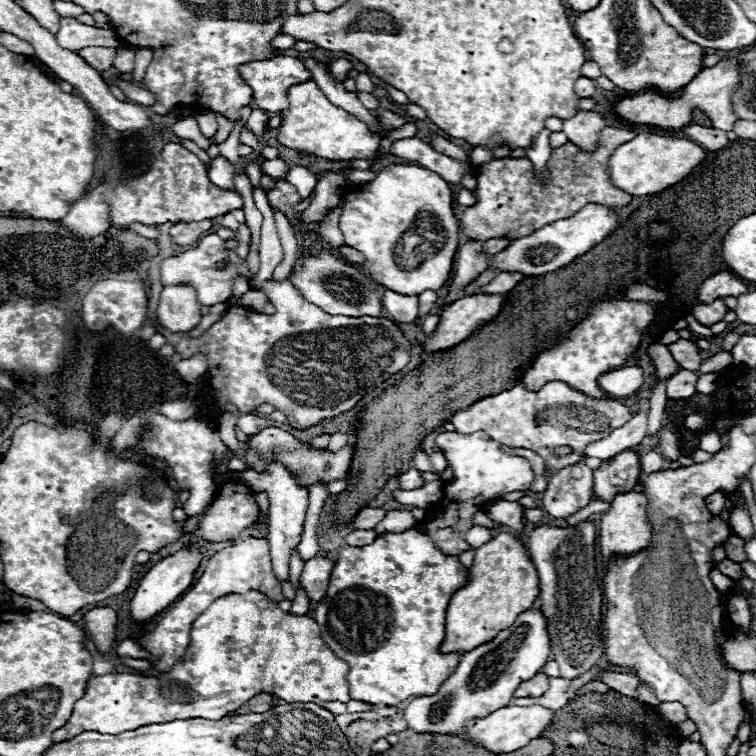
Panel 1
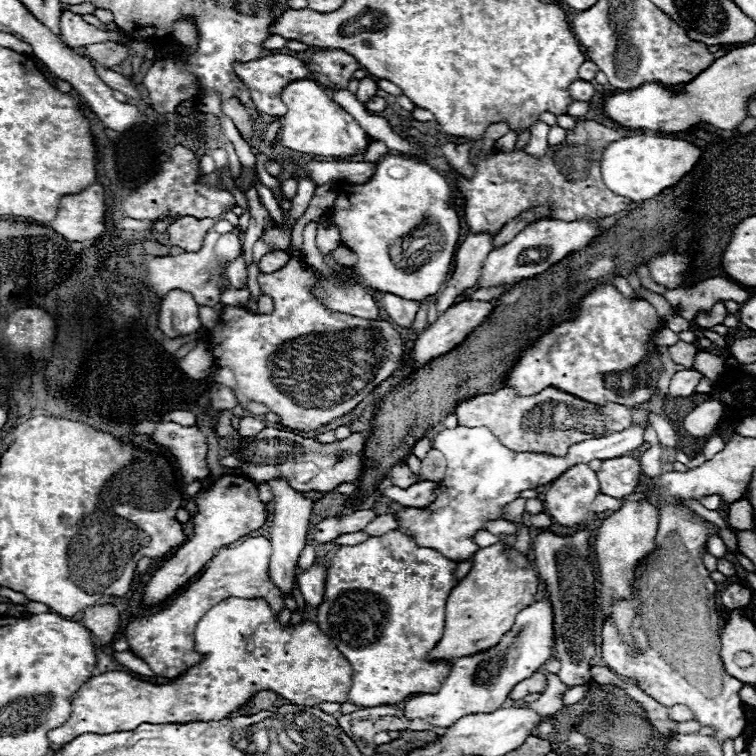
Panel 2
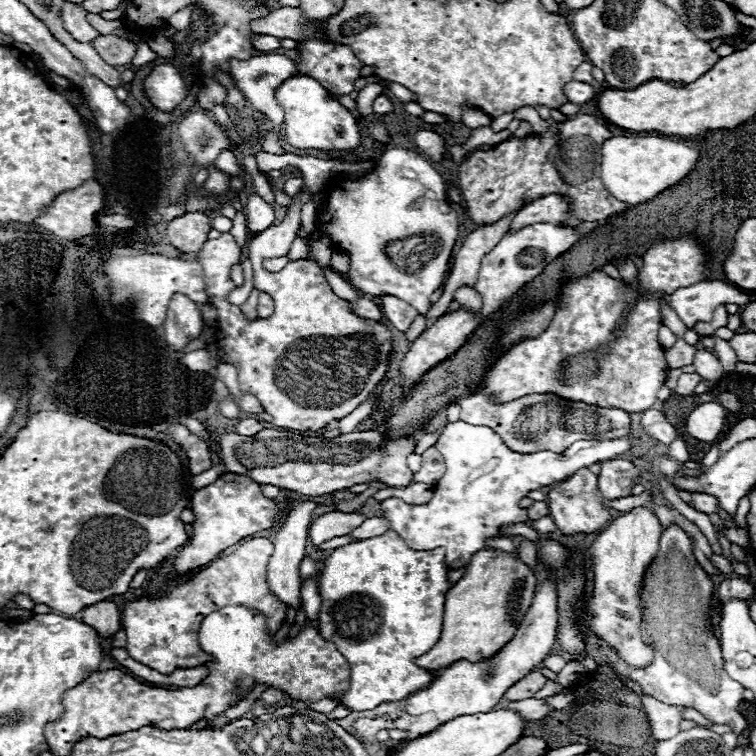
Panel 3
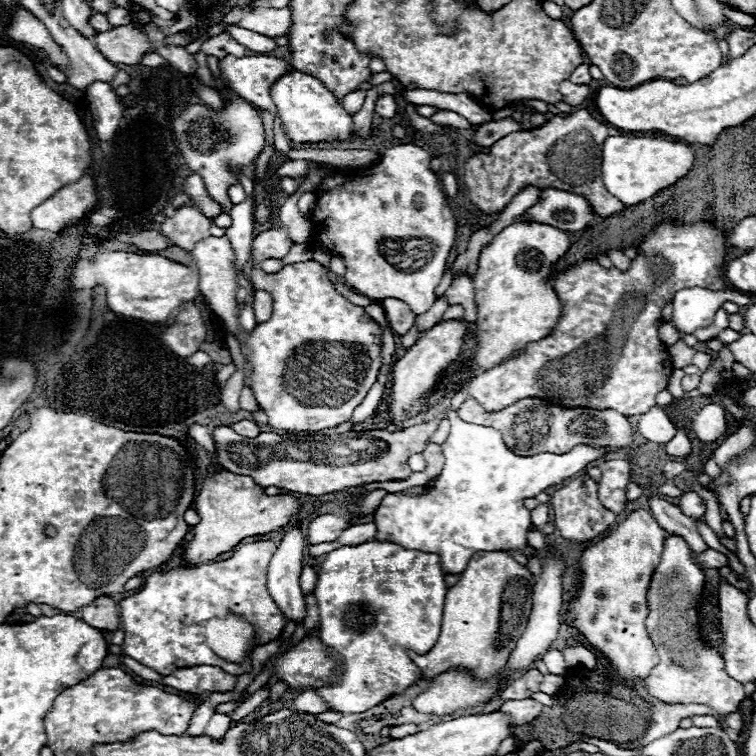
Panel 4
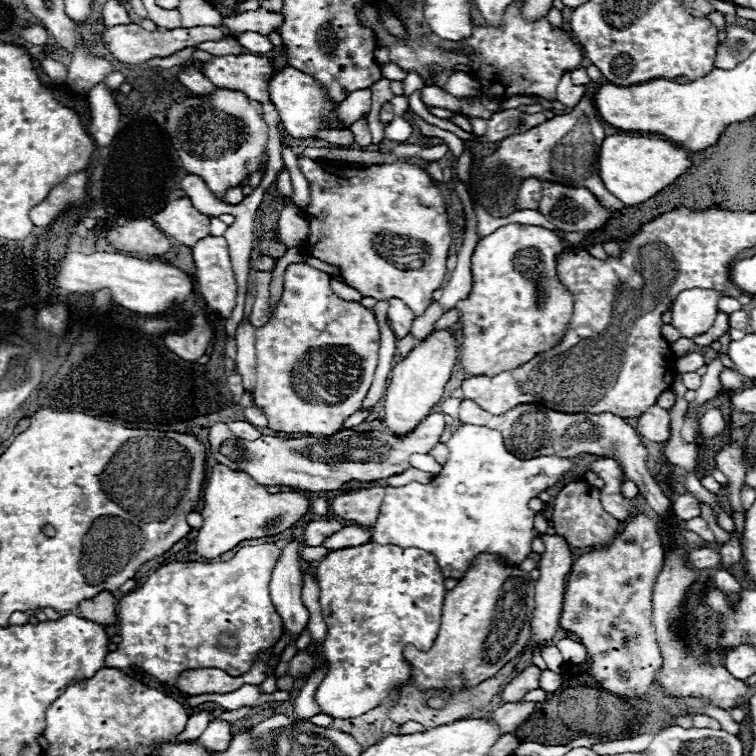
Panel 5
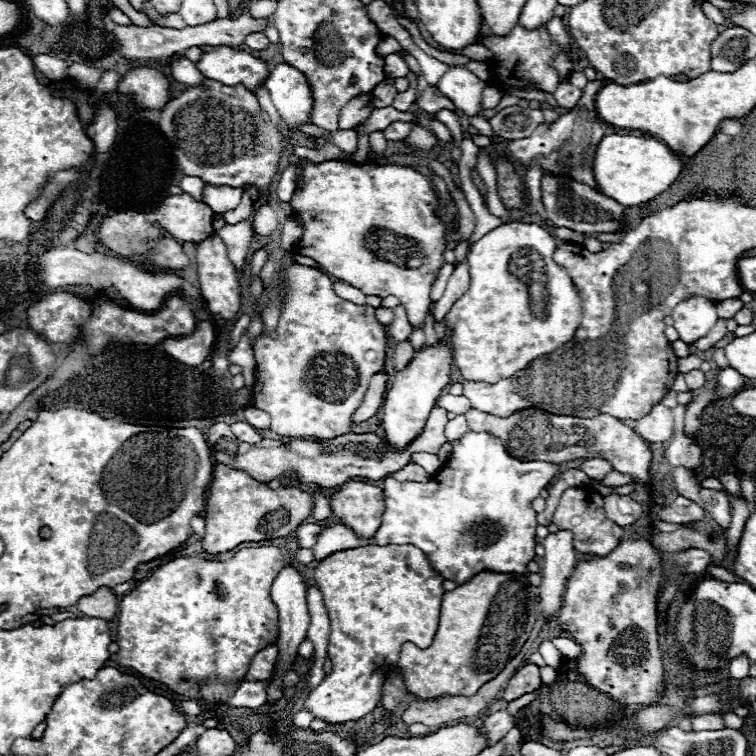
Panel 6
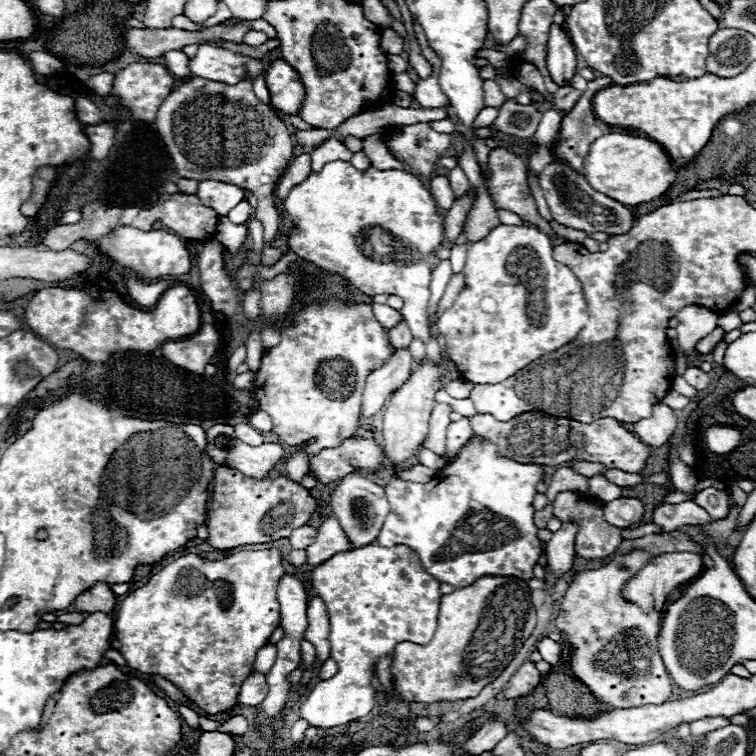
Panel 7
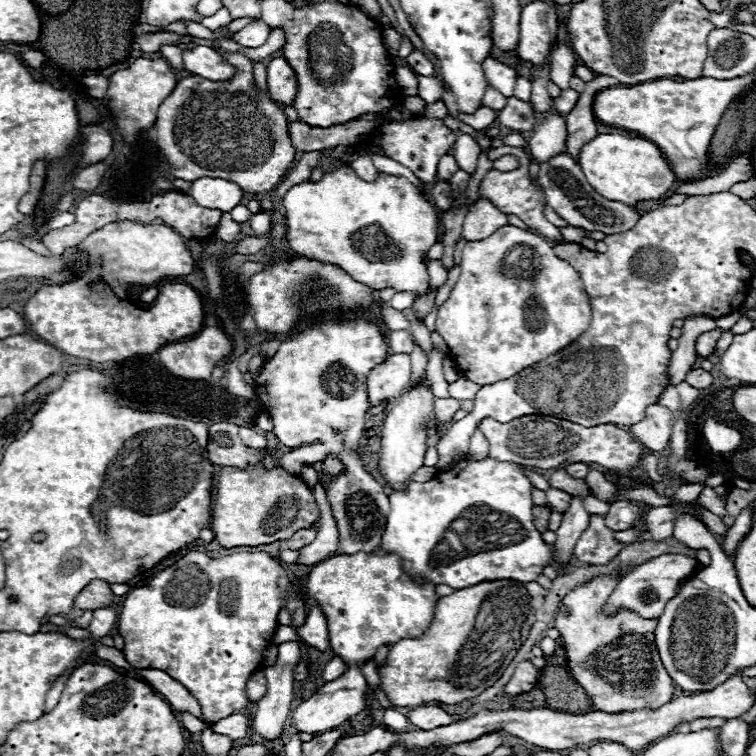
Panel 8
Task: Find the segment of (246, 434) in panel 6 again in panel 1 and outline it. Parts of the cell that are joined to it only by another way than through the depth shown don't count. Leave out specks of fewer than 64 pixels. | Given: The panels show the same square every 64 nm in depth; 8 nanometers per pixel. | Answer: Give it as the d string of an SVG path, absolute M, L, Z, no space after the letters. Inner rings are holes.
M242 414L242 416L238 418L238 428L240 428L244 434L248 434L248 436L258 434L258 432L264 430L266 426L268 426L266 418L262 418L262 416L258 416L258 414Z

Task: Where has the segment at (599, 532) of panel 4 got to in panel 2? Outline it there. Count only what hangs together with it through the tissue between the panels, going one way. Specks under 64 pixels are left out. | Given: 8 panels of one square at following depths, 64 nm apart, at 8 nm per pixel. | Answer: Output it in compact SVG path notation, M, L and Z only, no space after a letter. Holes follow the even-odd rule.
M576 464L550 484L542 496L544 512L562 526L586 524L594 518L588 508L598 494L596 472L588 464Z

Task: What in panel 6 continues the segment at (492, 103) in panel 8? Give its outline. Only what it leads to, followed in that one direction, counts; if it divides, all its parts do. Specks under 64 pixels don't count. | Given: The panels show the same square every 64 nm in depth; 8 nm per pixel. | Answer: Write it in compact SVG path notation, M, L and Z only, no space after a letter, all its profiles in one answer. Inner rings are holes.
M486 86L486 88L484 88L484 94L482 94L482 108L484 108L484 110L496 108L498 102L500 102L500 98L502 98L502 92L500 92L498 88Z

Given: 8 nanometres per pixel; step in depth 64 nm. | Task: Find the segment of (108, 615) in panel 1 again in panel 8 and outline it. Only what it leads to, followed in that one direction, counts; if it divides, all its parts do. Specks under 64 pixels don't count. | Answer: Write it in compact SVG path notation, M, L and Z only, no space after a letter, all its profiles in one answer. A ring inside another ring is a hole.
M92 580L74 600L74 606L80 610L96 610L114 604L114 594L104 580Z

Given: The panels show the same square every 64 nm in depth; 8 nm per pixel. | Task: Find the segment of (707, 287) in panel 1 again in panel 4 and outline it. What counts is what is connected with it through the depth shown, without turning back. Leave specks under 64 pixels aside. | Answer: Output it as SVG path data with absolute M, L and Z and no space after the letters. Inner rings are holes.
M700 286L682 288L672 298L672 310L674 310L672 320L680 330L692 334L696 328L712 324L716 310L722 308L722 304L728 300L738 306L750 304L750 298L734 288L728 290L710 290Z

